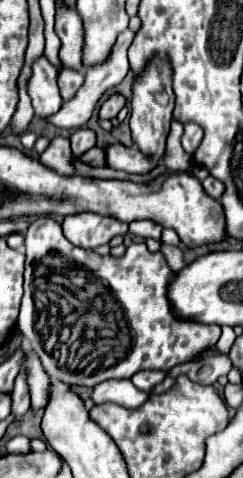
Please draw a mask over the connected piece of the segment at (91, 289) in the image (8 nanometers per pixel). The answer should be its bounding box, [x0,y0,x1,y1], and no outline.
[17,215,221,387]

